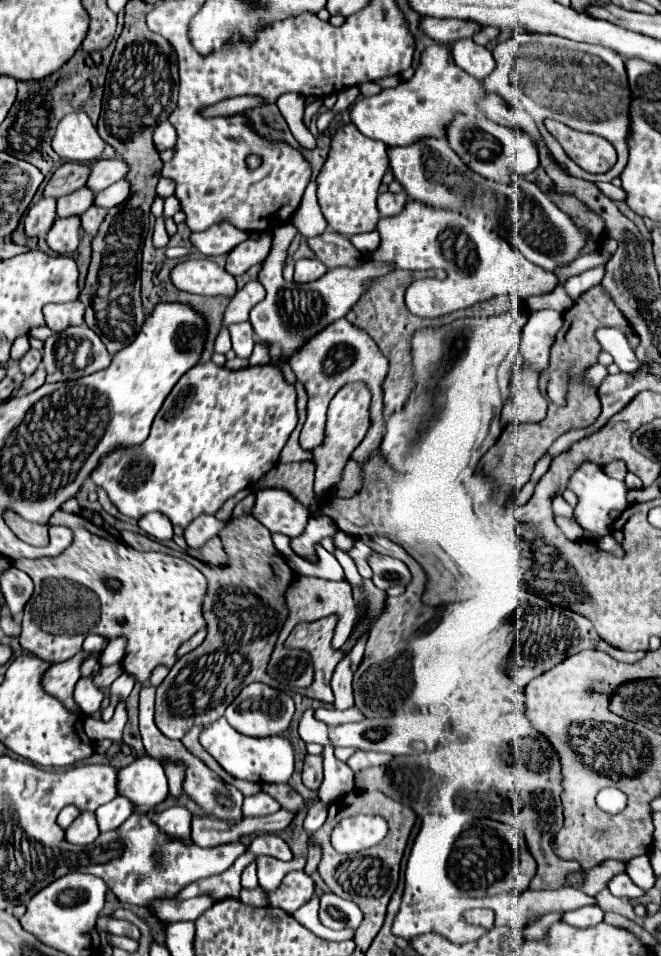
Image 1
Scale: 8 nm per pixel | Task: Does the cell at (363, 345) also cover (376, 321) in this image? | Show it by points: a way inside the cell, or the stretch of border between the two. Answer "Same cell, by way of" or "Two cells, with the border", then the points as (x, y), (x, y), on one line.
Two cells, with the border (345, 317), (353, 326), (366, 332), (375, 341), (375, 344), (381, 349), (383, 356), (388, 360), (388, 372), (383, 382), (384, 419), (386, 419)

